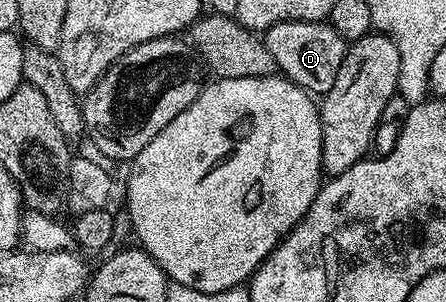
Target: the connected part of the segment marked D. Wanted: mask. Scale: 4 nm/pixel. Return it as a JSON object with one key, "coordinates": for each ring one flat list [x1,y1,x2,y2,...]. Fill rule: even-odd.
{"coordinates":[[286,21,263,32,262,38,270,57,274,57,279,74,291,79,313,96,322,97,334,85,338,69,342,69,346,44,331,23,321,21]]}

